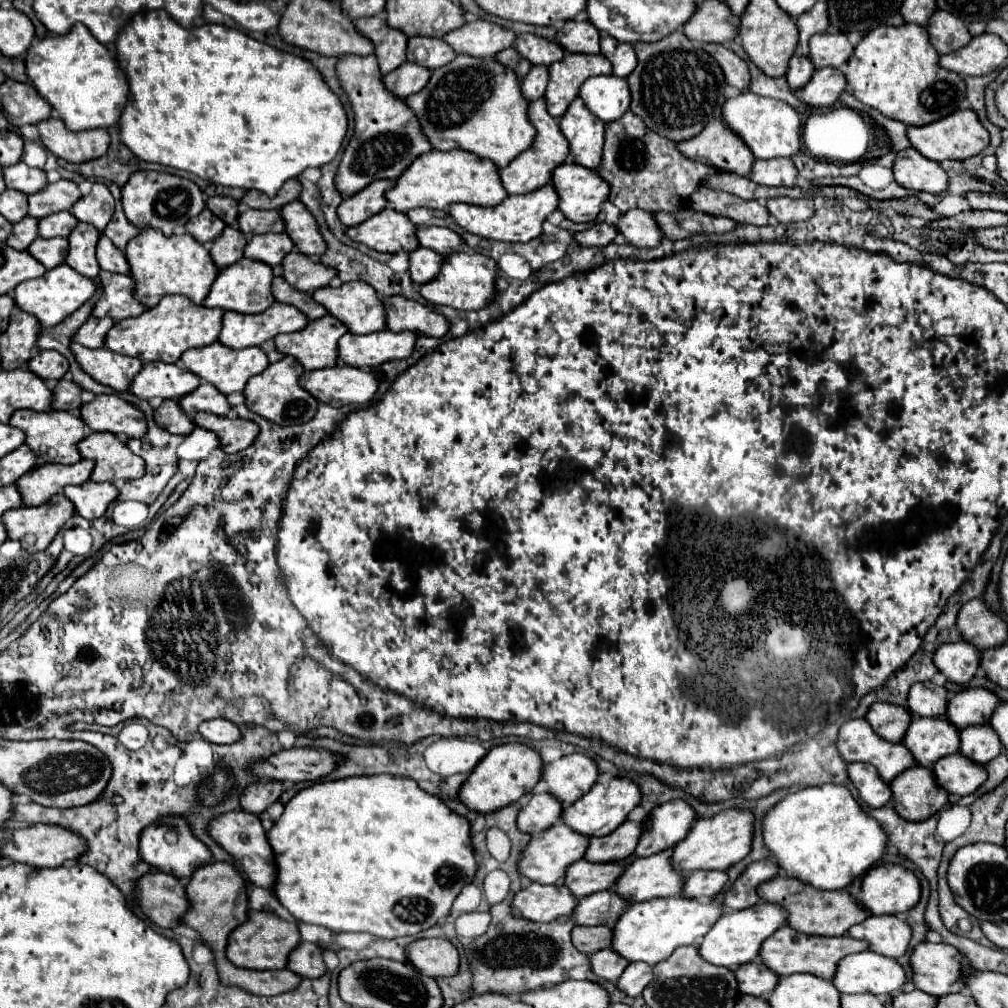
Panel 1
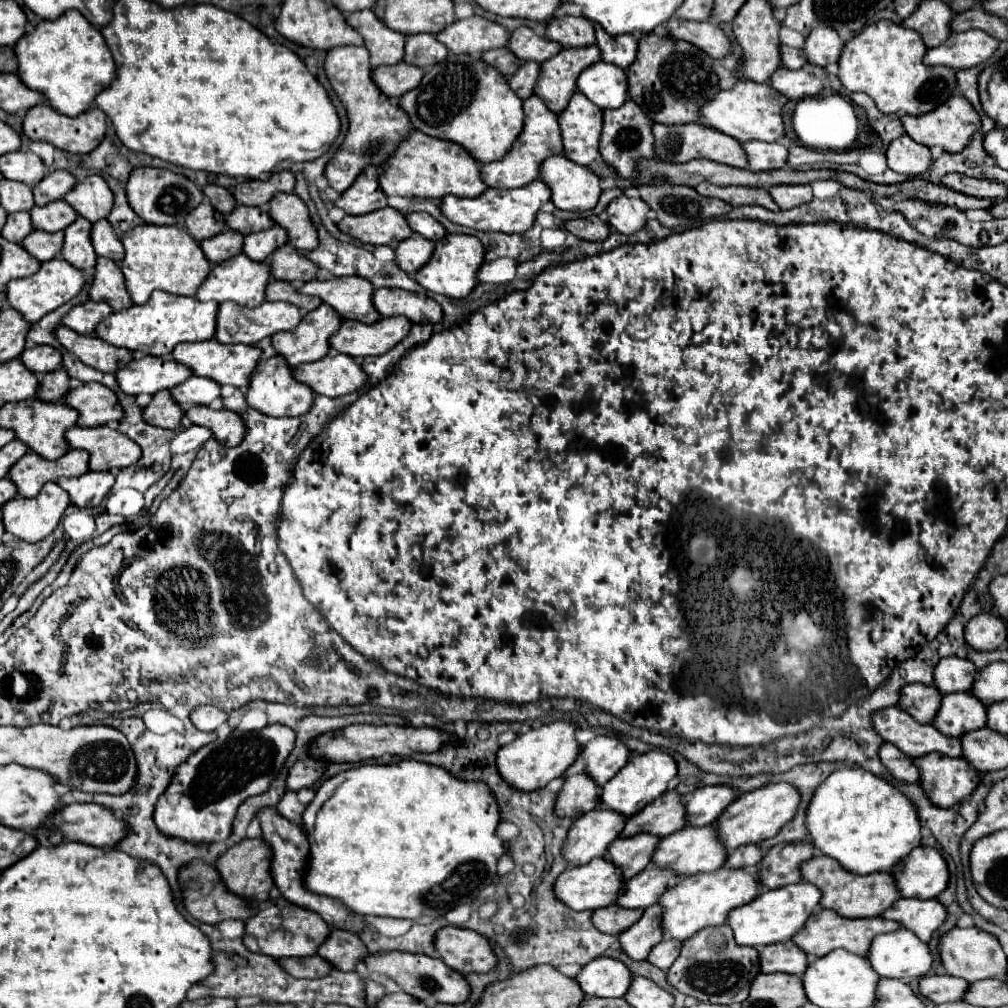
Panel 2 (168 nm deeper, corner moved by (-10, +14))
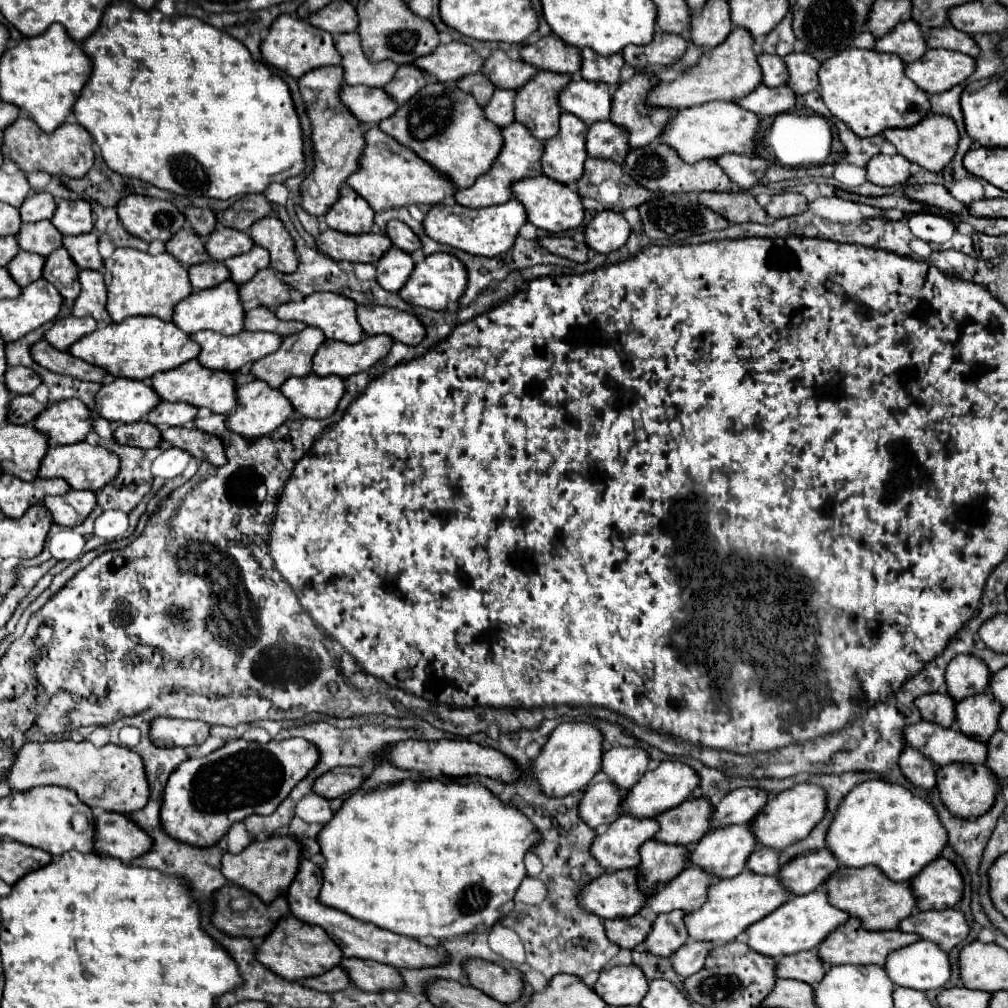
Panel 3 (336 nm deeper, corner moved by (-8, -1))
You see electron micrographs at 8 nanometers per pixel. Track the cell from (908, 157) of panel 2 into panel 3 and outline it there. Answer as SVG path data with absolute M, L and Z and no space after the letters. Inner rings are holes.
M877 154L873 160L867 164L867 174L869 182L877 186L897 186L897 184L907 184L903 180L911 178L911 162L899 154L895 156L885 156Z

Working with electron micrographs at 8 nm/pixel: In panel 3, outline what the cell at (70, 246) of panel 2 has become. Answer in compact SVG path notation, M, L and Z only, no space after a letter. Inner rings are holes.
M57 248L47 256L45 268L43 268L43 278L49 280L65 300L75 300L81 292L79 284L79 268L69 256L67 248Z

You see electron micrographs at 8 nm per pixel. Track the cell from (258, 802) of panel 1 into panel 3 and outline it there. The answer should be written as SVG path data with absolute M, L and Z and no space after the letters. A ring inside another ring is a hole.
M341 766L325 772L313 782L313 792L323 798L339 798L361 786L365 776L355 766Z

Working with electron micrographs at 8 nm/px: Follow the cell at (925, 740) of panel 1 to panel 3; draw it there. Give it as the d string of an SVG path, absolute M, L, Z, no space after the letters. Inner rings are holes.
M983 692L981 696L973 696L955 704L955 726L961 734L985 742L997 730L999 714L1001 704L997 704L989 692Z

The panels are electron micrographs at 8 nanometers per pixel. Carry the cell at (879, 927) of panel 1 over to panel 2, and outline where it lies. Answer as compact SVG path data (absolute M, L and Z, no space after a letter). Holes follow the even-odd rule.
M899 899L883 913L883 917L911 929L921 941L929 941L945 923L947 909L937 899Z

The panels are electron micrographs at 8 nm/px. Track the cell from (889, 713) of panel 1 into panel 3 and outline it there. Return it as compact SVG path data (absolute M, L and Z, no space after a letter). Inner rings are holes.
M925 694L915 700L921 718L943 728L953 726L953 704L947 694Z

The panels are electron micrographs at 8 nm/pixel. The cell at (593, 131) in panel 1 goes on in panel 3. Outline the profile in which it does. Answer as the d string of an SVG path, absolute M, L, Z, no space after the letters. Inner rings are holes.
M563 112L561 114L559 134L545 142L545 156L541 160L543 162L545 176L549 176L553 180L559 180L563 184L575 184L583 176L583 164L587 160L587 152L585 152L585 130L587 130L587 124L581 118L571 116L569 112Z

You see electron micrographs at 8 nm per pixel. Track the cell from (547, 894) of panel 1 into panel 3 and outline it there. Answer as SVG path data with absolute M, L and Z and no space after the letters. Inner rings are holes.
M637 870L605 872L579 892L579 906L603 920L625 918L641 910L645 894L637 888Z

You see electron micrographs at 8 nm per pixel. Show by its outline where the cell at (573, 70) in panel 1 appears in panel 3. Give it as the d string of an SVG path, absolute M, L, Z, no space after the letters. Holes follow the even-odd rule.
M539 70L539 74L517 92L515 120L527 124L537 140L549 140L559 132L559 94L573 80L571 74Z

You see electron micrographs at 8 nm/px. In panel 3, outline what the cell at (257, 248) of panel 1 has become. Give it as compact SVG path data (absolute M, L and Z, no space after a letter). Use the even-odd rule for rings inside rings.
M255 246L253 250L233 256L229 260L225 260L227 268L231 270L231 278L237 280L237 284L245 284L249 282L261 268L267 268L271 262L271 256L265 248Z

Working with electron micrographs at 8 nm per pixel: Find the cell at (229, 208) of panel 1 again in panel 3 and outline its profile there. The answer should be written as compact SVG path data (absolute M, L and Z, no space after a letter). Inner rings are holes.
M189 206L185 210L185 216L187 220L191 222L193 230L199 234L199 236L209 236L215 226L217 226L217 218L215 214L209 210L209 208L197 208L197 206Z

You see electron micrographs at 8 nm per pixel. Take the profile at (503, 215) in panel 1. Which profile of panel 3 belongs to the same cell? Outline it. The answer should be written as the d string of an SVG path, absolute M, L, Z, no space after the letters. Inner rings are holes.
M509 200L507 204L489 206L481 210L463 208L461 204L453 204L453 206L439 204L429 210L429 214L423 220L423 226L427 236L431 236L435 242L449 244L453 248L477 256L499 256L515 244L515 238L519 236L519 230L525 222L527 222L525 206L519 200Z

